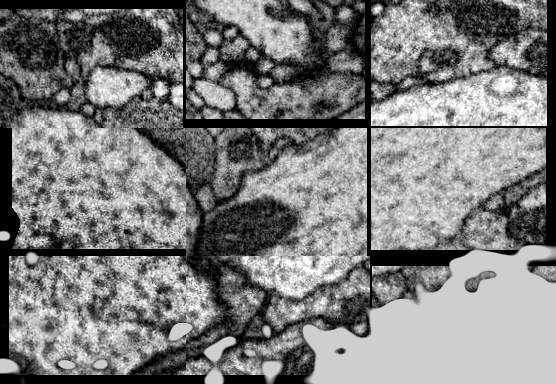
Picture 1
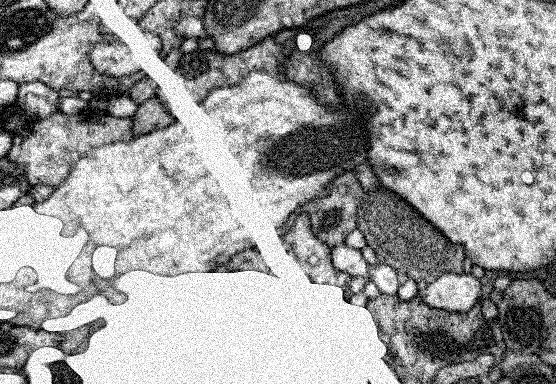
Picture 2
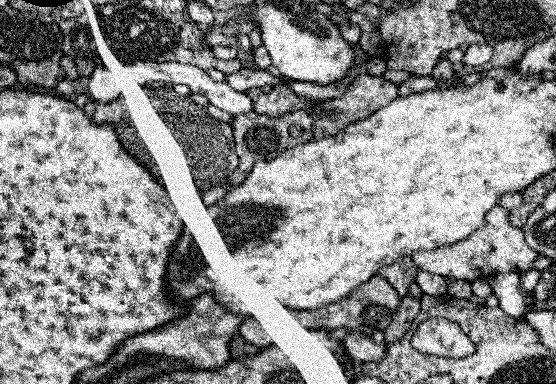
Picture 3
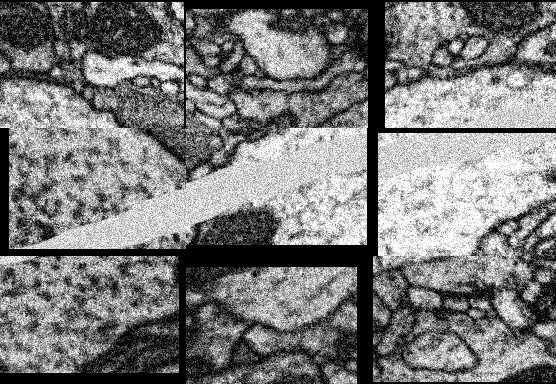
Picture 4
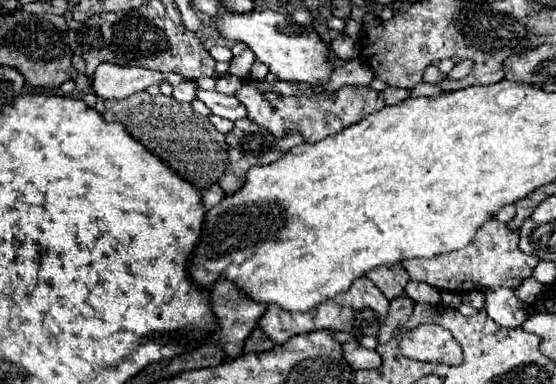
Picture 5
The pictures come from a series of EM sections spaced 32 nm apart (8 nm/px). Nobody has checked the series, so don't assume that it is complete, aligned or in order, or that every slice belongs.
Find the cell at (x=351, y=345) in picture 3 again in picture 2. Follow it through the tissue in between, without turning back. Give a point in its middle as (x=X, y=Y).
(x=191, y=27)

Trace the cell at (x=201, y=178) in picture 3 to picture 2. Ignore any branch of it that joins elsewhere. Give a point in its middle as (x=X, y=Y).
(x=398, y=234)

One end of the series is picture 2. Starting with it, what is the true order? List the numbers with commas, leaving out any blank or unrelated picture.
2, 1, 5, 4, 3

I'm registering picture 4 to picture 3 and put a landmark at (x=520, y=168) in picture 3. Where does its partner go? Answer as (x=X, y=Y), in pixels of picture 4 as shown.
(x=512, y=197)

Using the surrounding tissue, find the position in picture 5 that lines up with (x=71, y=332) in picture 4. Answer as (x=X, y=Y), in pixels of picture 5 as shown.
(x=83, y=334)

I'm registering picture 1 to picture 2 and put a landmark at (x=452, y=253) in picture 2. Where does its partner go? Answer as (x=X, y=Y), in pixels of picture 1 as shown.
(x=115, y=126)

